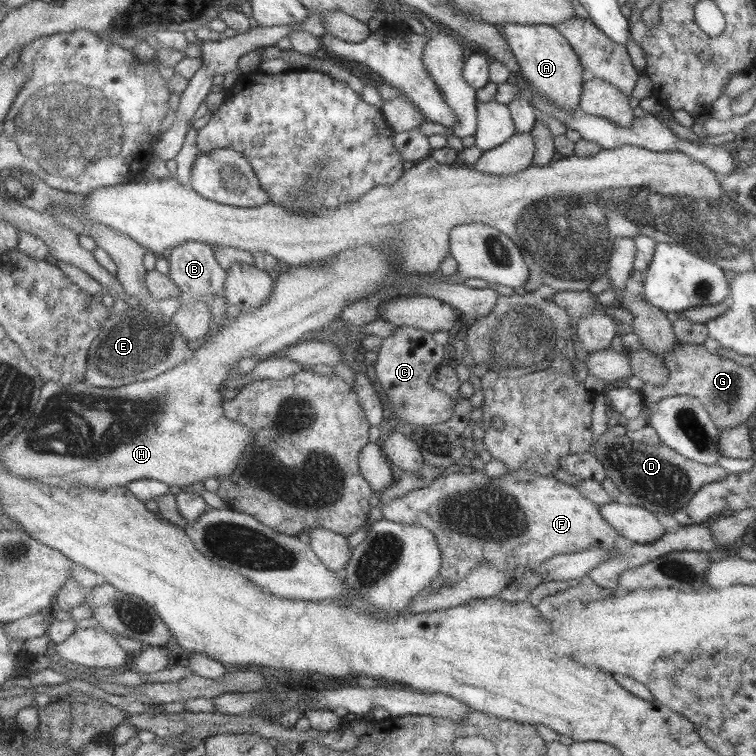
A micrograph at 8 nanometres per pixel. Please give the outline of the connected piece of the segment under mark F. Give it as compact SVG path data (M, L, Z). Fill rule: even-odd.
M478 470L467 474L451 472L423 488L416 488L385 503L380 502L375 514L395 524L421 525L434 535L441 554L439 574L443 577L443 588L459 582L481 562L495 566L509 577L516 566L532 571L541 562L559 554L613 549L615 542L622 537L601 517L599 505L581 495L573 485L527 470L506 471L495 478Z

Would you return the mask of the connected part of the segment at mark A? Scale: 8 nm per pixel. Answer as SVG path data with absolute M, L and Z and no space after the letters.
M507 22L501 24L499 29L529 88L549 101L555 109L575 112L581 99L582 83L587 75L565 38L552 25L545 24Z

